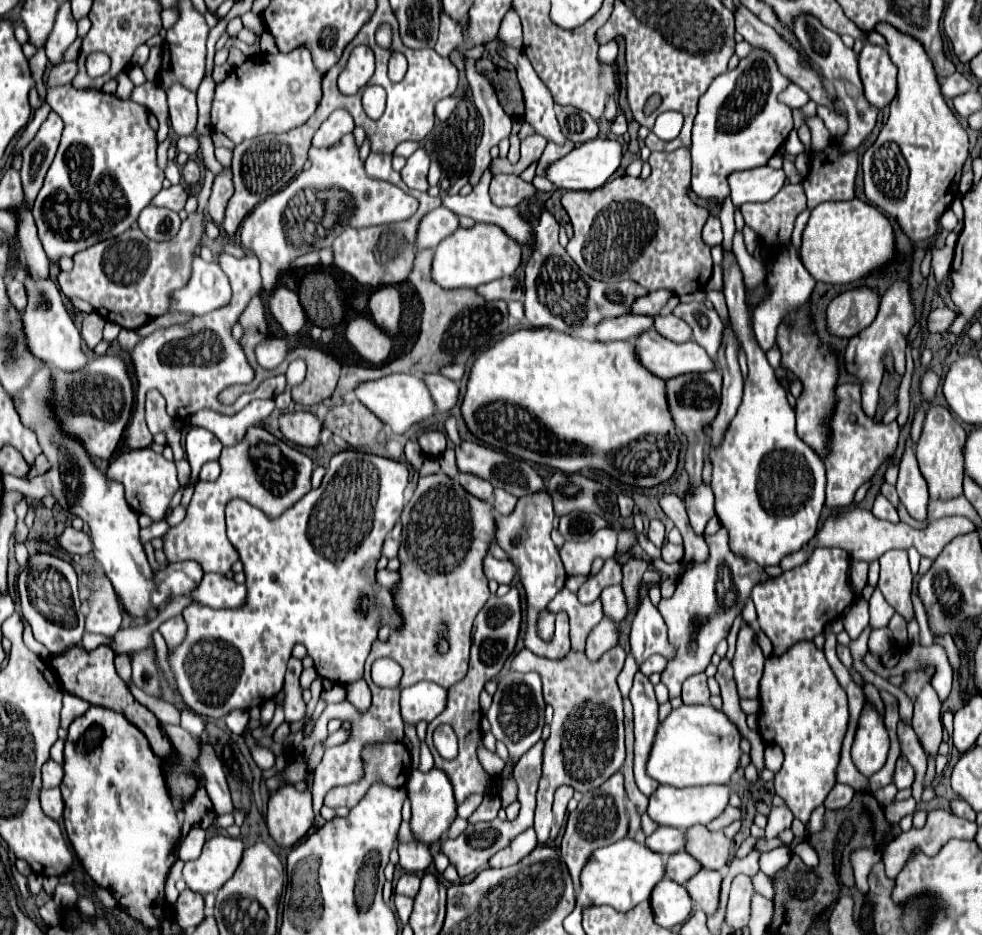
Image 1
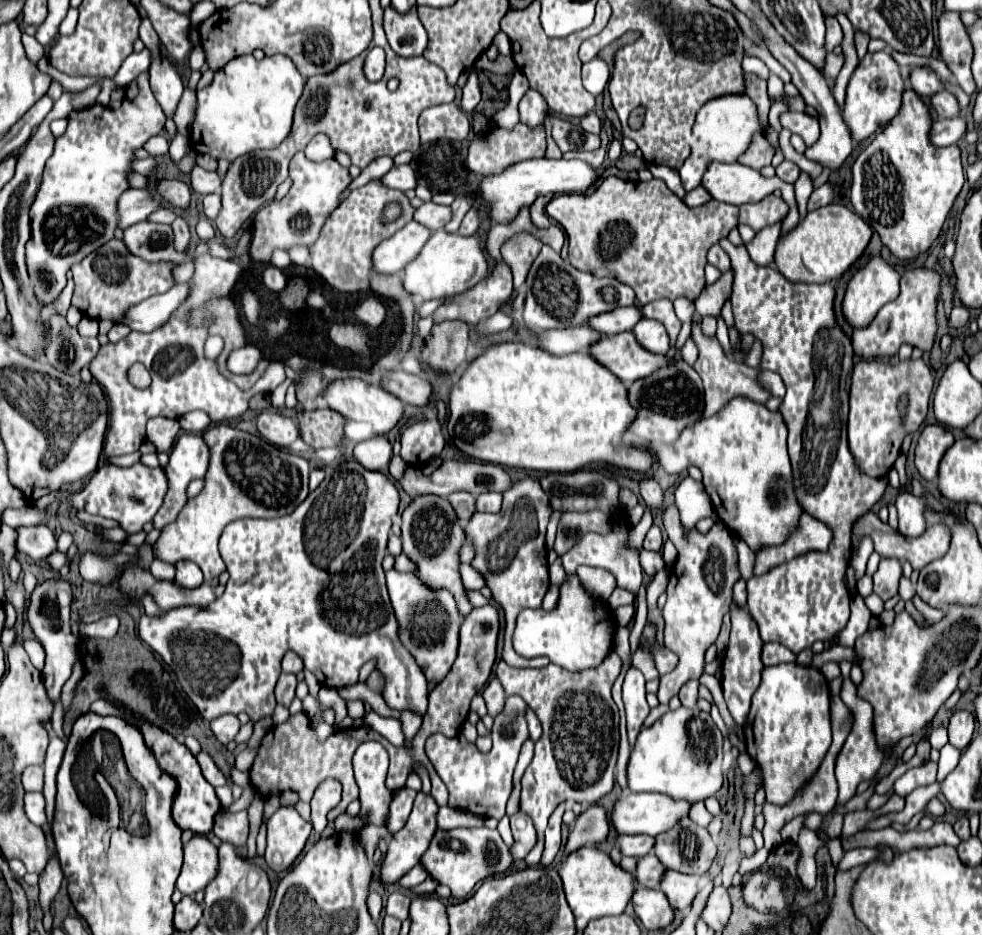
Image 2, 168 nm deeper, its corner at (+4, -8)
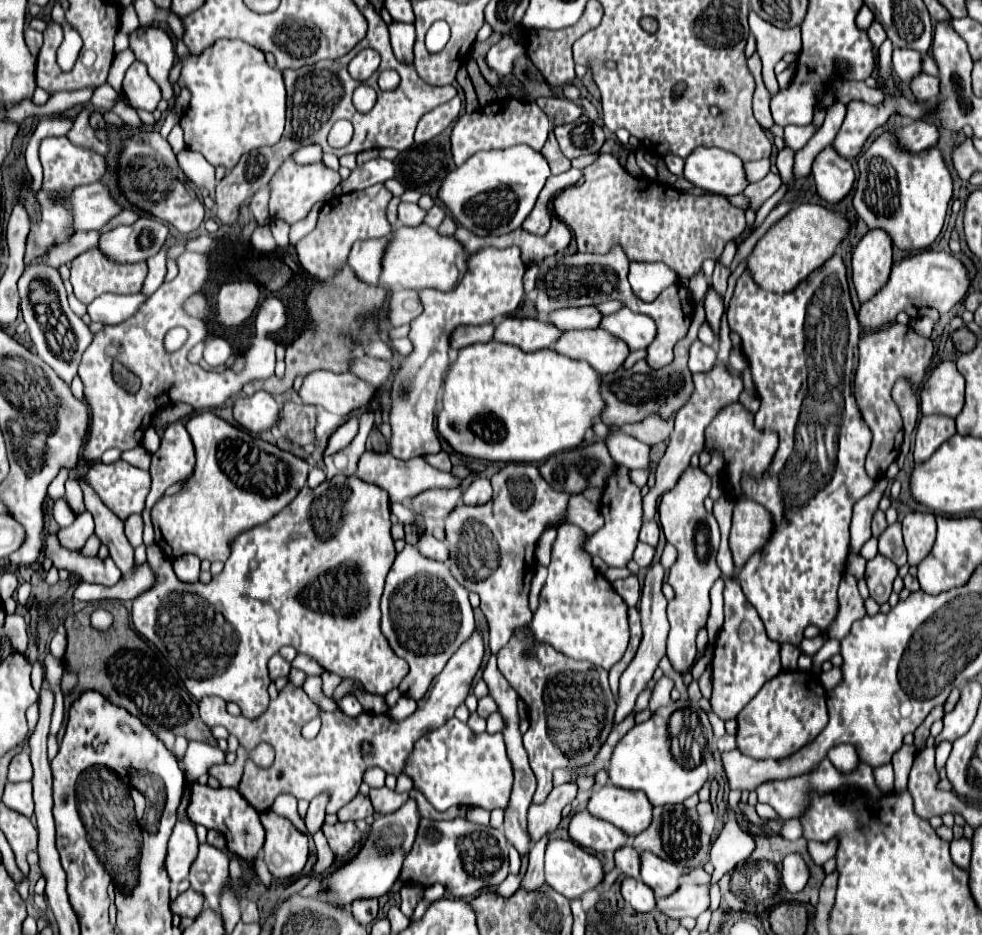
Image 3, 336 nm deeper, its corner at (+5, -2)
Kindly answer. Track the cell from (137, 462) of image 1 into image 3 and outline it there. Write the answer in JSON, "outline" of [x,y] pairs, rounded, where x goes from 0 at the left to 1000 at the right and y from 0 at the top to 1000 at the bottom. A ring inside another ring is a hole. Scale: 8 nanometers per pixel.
{"outline":[[[117,493],[117,495],[95,495],[91,504],[87,506],[87,517],[95,519],[97,527],[103,532],[103,536],[123,555],[127,557],[135,549],[146,549],[146,540],[150,534],[150,527],[154,523],[154,508],[152,504],[146,504],[142,499],[131,497],[129,493]]]}

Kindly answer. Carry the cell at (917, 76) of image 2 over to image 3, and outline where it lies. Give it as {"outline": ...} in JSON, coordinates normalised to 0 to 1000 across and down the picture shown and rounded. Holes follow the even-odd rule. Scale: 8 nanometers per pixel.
{"outline":[[[909,52],[909,76],[915,82],[915,87],[928,87],[932,78],[938,78],[938,65],[940,59],[930,52]]]}

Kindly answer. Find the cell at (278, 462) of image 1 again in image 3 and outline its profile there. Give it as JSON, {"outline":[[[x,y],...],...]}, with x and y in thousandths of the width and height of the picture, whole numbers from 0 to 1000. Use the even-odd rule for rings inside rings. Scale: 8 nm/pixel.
{"outline":[[[215,440],[199,442],[188,457],[199,476],[201,499],[182,527],[162,534],[156,542],[158,580],[174,599],[197,591],[215,602],[231,600],[237,572],[270,559],[294,540],[311,521],[315,497],[298,484],[241,459]]]}

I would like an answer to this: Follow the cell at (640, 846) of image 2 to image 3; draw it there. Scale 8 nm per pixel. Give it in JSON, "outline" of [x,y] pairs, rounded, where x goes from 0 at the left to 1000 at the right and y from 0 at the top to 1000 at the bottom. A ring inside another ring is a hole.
{"outline":[[[590,867],[584,872],[579,880],[579,893],[581,899],[590,902],[592,906],[614,912],[624,912],[626,908],[632,908],[636,902],[641,902],[641,895],[636,891],[630,891],[626,882],[608,876],[598,867]]]}

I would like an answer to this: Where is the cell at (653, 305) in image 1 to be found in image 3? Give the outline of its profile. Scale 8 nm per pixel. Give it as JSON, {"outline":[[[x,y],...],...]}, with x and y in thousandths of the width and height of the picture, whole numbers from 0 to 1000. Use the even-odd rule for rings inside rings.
{"outline":[[[577,328],[561,335],[559,343],[563,343],[569,352],[608,352],[614,341],[614,335],[608,328]]]}

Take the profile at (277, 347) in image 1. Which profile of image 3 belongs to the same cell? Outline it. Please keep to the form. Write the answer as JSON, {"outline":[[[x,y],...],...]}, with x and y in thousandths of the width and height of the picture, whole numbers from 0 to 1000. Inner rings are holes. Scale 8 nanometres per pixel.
{"outline":[[[221,360],[217,365],[209,365],[209,378],[207,378],[207,384],[215,390],[215,393],[223,393],[223,390],[229,390],[231,384],[237,382],[237,371]]]}

